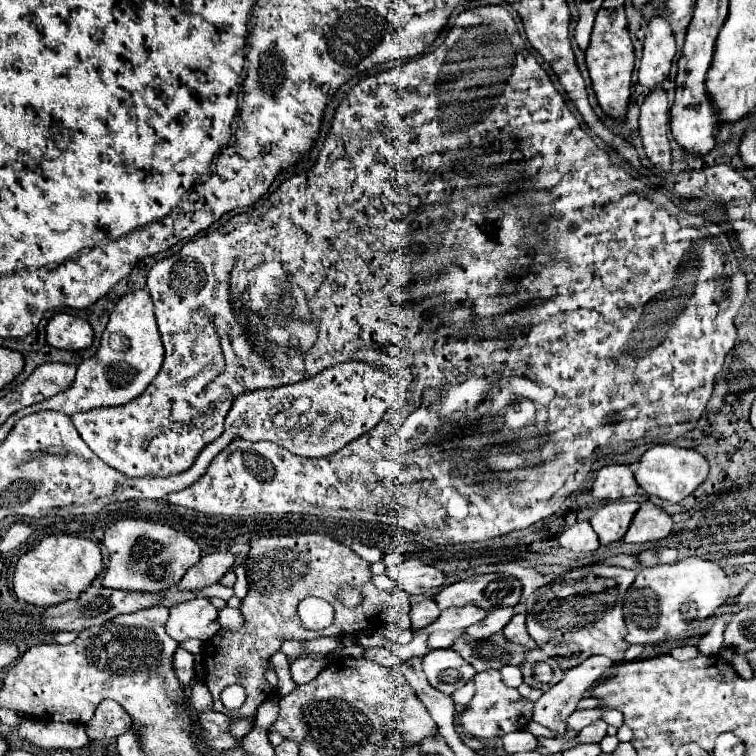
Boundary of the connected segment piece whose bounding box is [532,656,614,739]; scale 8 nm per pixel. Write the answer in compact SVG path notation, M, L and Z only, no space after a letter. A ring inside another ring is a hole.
M590 656L580 666L566 670L564 678L558 684L554 684L546 694L542 694L540 700L536 700L534 712L532 712L532 720L538 722L538 724L542 724L542 726L546 726L546 728L550 728L552 732L556 733L556 739L563 738L566 735L566 720L568 720L568 716L578 708L578 702L584 698L584 694L590 690L590 686L594 682L598 682L608 672L608 668L612 664L614 662L610 662L610 658Z

